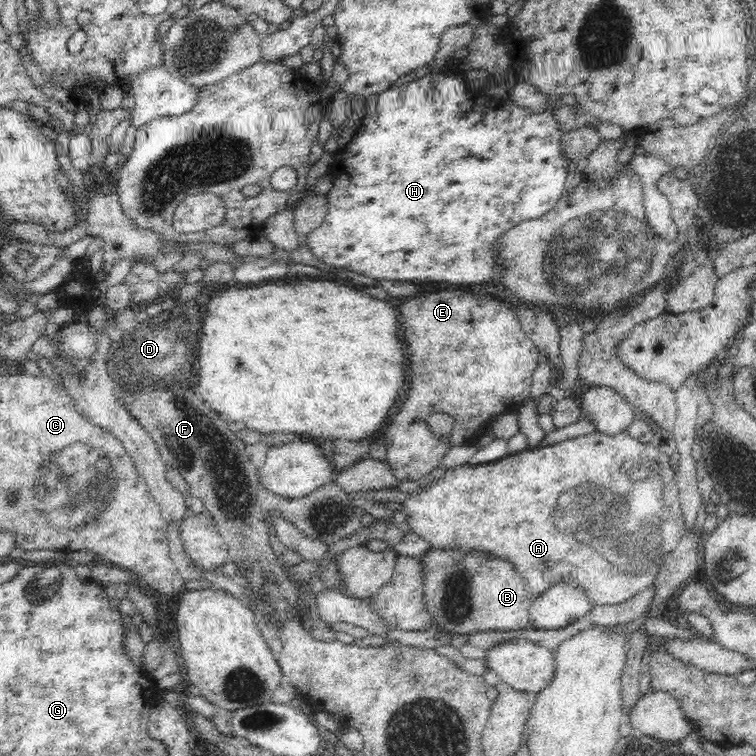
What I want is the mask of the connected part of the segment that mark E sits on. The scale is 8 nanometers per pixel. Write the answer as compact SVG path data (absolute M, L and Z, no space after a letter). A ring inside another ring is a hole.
M442 290L422 292L407 298L397 308L405 339L406 402L402 410L389 422L384 440L386 441L386 463L398 479L418 480L438 468L451 446L466 445L476 440L477 430L486 422L502 413L516 411L523 400L530 397L532 374L538 366L542 350L526 336L517 313L504 301L489 295L470 294L464 290ZM436 412L454 418L451 434L442 440L436 438L426 423L426 418Z

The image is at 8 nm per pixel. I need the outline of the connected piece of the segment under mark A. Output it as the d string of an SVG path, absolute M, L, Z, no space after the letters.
M592 431L584 436L564 440L552 446L538 446L509 454L496 462L477 465L464 463L453 466L441 474L438 480L418 493L408 493L402 500L402 512L406 523L419 538L428 542L436 550L460 550L464 552L478 550L502 557L510 562L517 574L523 577L528 589L539 597L554 584L574 584L587 594L593 606L618 606L637 596L639 592L652 586L656 577L650 572L626 576L616 564L604 560L598 552L590 550L588 544L574 540L572 536L558 532L552 524L556 500L568 488L582 484L586 480L596 480L604 468L618 464L634 464L640 458L650 458L650 450L642 442L632 438L627 431L608 436Z

